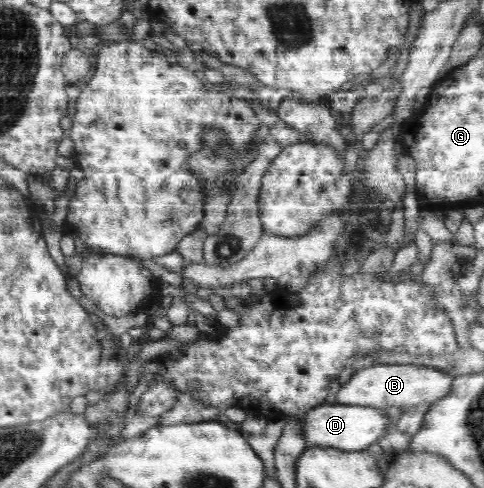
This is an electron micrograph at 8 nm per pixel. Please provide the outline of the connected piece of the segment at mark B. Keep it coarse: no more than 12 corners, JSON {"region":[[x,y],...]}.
{"region":[[414,364],[346,367],[326,404],[429,405],[454,376]]}

